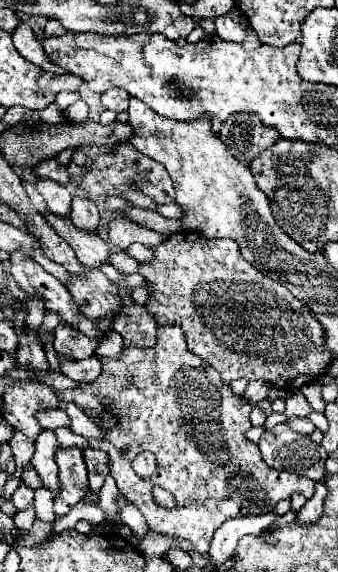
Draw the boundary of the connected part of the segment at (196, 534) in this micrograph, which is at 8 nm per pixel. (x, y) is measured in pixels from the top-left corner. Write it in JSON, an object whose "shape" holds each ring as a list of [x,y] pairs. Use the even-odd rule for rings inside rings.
{"shape":[[[176,325],[158,327],[158,343],[152,351],[136,351],[136,347],[128,347],[128,351],[122,351],[120,357],[100,361],[102,361],[102,375],[98,377],[98,383],[82,383],[76,389],[56,391],[56,395],[60,401],[70,401],[82,409],[90,409],[92,415],[100,419],[98,425],[102,431],[106,431],[108,439],[100,441],[90,439],[90,447],[112,453],[110,475],[116,479],[120,493],[126,495],[142,511],[152,531],[176,539],[186,539],[194,545],[196,551],[206,553],[210,549],[214,531],[226,519],[240,515],[270,513],[278,501],[290,499],[294,493],[302,493],[306,499],[314,495],[316,481],[304,479],[304,475],[270,469],[264,463],[258,445],[244,437],[244,433],[252,427],[250,425],[252,407],[244,403],[240,395],[234,395],[226,383],[220,383],[218,373],[212,367],[208,367],[208,363],[196,359],[196,355],[188,351],[180,327]],[[98,395],[110,397],[112,405],[108,407],[102,405],[98,401]],[[142,451],[154,453],[158,461],[156,473],[148,479],[140,479],[132,471],[132,459]],[[154,485],[168,489],[176,497],[174,509],[164,509],[156,505],[156,501],[152,499]]]}

